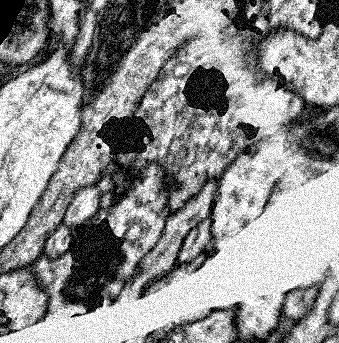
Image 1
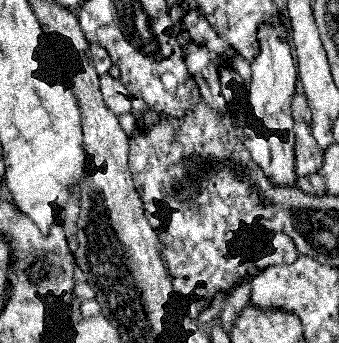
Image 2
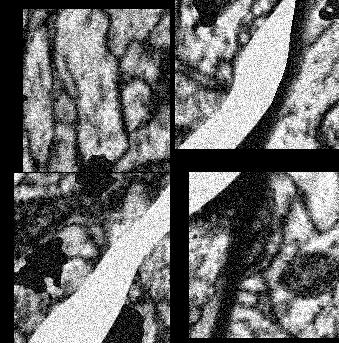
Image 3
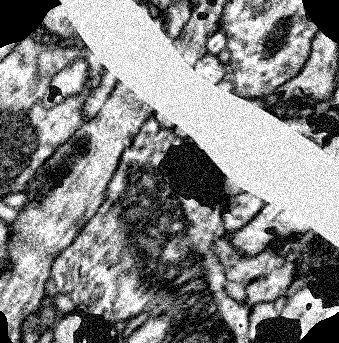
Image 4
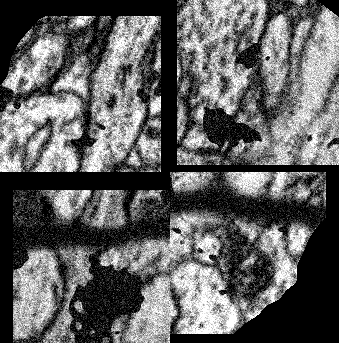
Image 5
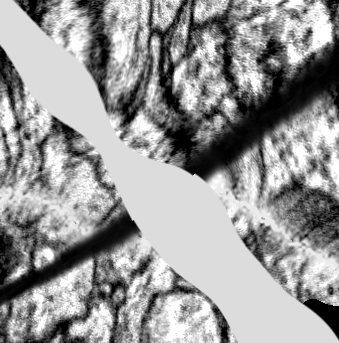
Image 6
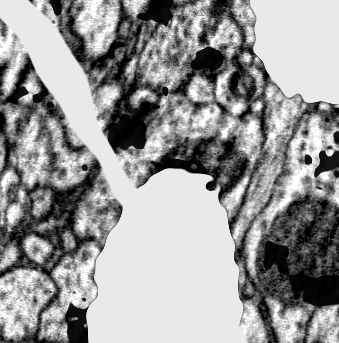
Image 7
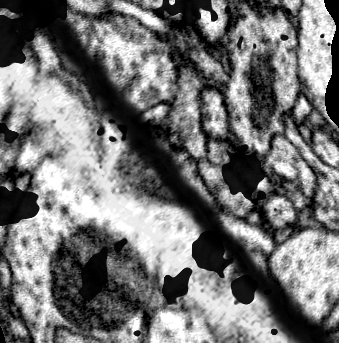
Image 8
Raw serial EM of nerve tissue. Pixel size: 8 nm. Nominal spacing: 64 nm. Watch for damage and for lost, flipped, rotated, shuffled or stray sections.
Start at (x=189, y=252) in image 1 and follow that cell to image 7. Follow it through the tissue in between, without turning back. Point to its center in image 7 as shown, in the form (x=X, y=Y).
(x=100, y=106)

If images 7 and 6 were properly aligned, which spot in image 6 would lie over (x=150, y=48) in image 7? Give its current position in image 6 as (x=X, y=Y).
(x=180, y=69)

